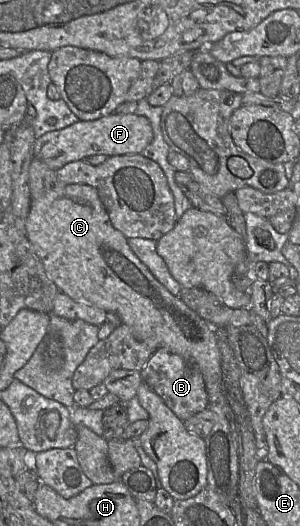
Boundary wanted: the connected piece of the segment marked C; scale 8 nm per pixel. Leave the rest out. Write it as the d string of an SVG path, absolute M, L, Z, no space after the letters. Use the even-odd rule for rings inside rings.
M69 184L62 188L53 188L43 197L31 200L26 220L26 237L58 291L76 302L95 306L107 313L115 313L131 329L136 339L152 349L166 348L180 355L190 367L202 374L208 401L220 400L224 384L215 328L178 296L172 295L137 258L127 238L112 226L96 189L85 184Z

